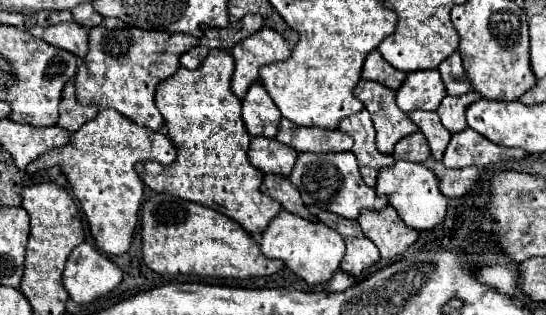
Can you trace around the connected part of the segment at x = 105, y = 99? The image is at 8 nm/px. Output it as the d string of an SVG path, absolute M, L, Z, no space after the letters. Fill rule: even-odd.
M104 18L100 26L88 32L88 40L88 54L74 78L76 100L80 104L114 108L138 126L160 130L164 120L154 104L154 90L162 78L172 76L180 68L180 56L198 46L198 38L190 34L138 30L120 20Z

